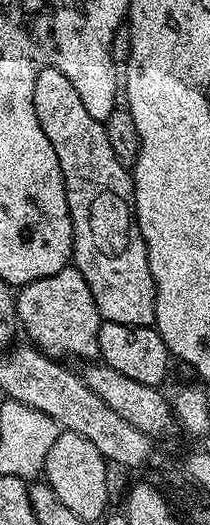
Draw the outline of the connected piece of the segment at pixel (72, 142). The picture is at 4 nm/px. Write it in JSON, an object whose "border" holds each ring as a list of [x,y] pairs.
{"border":[[[51,67],[44,69],[36,77],[34,108],[36,121],[40,121],[40,129],[44,129],[44,137],[48,137],[52,149],[56,149],[56,161],[60,161],[60,173],[64,177],[68,213],[72,217],[74,230],[72,263],[78,268],[84,281],[88,281],[88,289],[92,289],[96,309],[108,323],[129,327],[154,327],[156,289],[152,281],[152,269],[148,265],[146,242],[140,233],[140,225],[134,212],[134,180],[131,172],[120,165],[120,161],[116,161],[116,153],[112,153],[112,144],[108,142],[105,122],[92,117],[92,113],[84,109],[80,93],[72,89],[72,81],[68,81],[68,77],[60,73],[60,69]]]}

